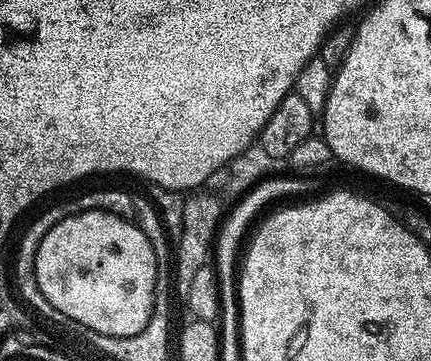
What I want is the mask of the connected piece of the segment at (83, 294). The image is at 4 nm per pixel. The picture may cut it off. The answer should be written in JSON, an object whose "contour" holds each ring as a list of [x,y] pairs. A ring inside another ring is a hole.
{"contour":[[[87,209],[63,217],[54,223],[54,227],[50,227],[38,247],[37,255],[40,259],[61,257],[64,260],[64,277],[60,273],[52,277],[50,270],[41,268],[38,273],[41,291],[48,295],[52,293],[51,289],[65,289],[78,300],[88,301],[88,313],[73,312],[71,317],[93,331],[106,336],[138,335],[138,331],[142,331],[142,327],[146,327],[152,318],[156,298],[156,252],[157,246],[152,245],[135,220],[120,218],[104,209]]]}

